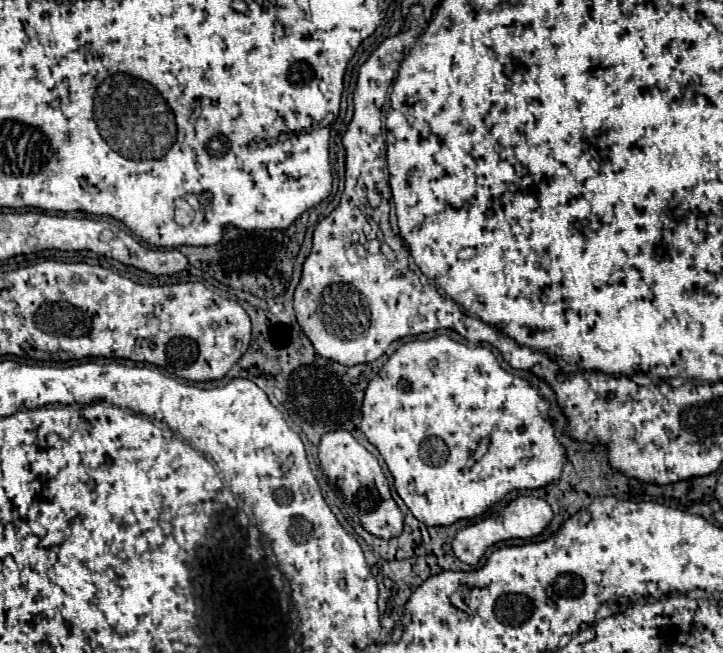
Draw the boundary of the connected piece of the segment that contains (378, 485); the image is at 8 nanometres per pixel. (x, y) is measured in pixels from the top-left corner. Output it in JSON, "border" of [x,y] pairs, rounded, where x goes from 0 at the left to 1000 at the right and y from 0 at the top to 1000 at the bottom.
{"border":[[[467,657],[445,666],[440,681],[440,703],[456,740],[476,758],[476,779],[490,795],[490,801],[501,804],[509,816],[526,825],[542,825],[556,816],[559,789],[539,758],[537,734],[531,730],[523,703],[506,691],[481,660]]]}

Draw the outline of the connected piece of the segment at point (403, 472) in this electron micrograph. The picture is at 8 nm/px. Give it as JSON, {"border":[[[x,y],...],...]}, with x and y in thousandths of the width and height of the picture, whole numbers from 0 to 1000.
{"border":[[[603,513],[603,516],[589,519],[589,522],[559,525],[537,547],[534,559],[523,568],[523,574],[506,593],[506,605],[503,605],[503,617],[501,617],[501,654],[498,657],[506,666],[506,672],[531,700],[539,724],[545,727],[548,752],[556,761],[556,767],[562,770],[562,776],[567,779],[567,786],[592,807],[600,807],[600,804],[620,807],[620,804],[631,801],[633,795],[664,792],[669,783],[675,783],[680,773],[692,770],[711,749],[750,749],[750,746],[775,734],[777,715],[783,709],[783,688],[766,666],[766,651],[763,651],[758,629],[761,629],[761,617],[744,602],[744,596],[736,593],[736,587],[730,580],[722,580],[716,574],[697,568],[675,531],[667,531],[667,528],[647,531],[642,525],[631,525],[620,513]]]}

